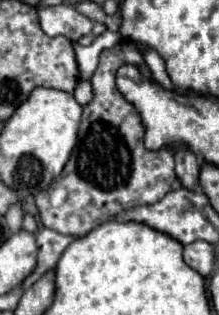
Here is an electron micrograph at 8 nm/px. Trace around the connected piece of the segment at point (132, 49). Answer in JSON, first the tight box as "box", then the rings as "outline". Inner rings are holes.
{"box":[35,42,177,236],"outline":[[[119,42],[113,48],[103,50],[99,56],[99,66],[91,78],[93,100],[83,106],[79,140],[71,154],[73,158],[69,158],[69,162],[65,164],[63,174],[53,180],[53,184],[45,192],[39,192],[35,196],[43,226],[59,234],[85,236],[87,232],[97,228],[97,224],[115,218],[123,210],[155,204],[171,190],[171,184],[177,178],[173,150],[147,150],[143,146],[145,128],[141,116],[115,86],[115,74],[123,64],[133,64],[145,78],[153,78],[139,50],[139,44]],[[57,188],[67,190],[67,200],[61,206],[51,206],[51,192]]]}

